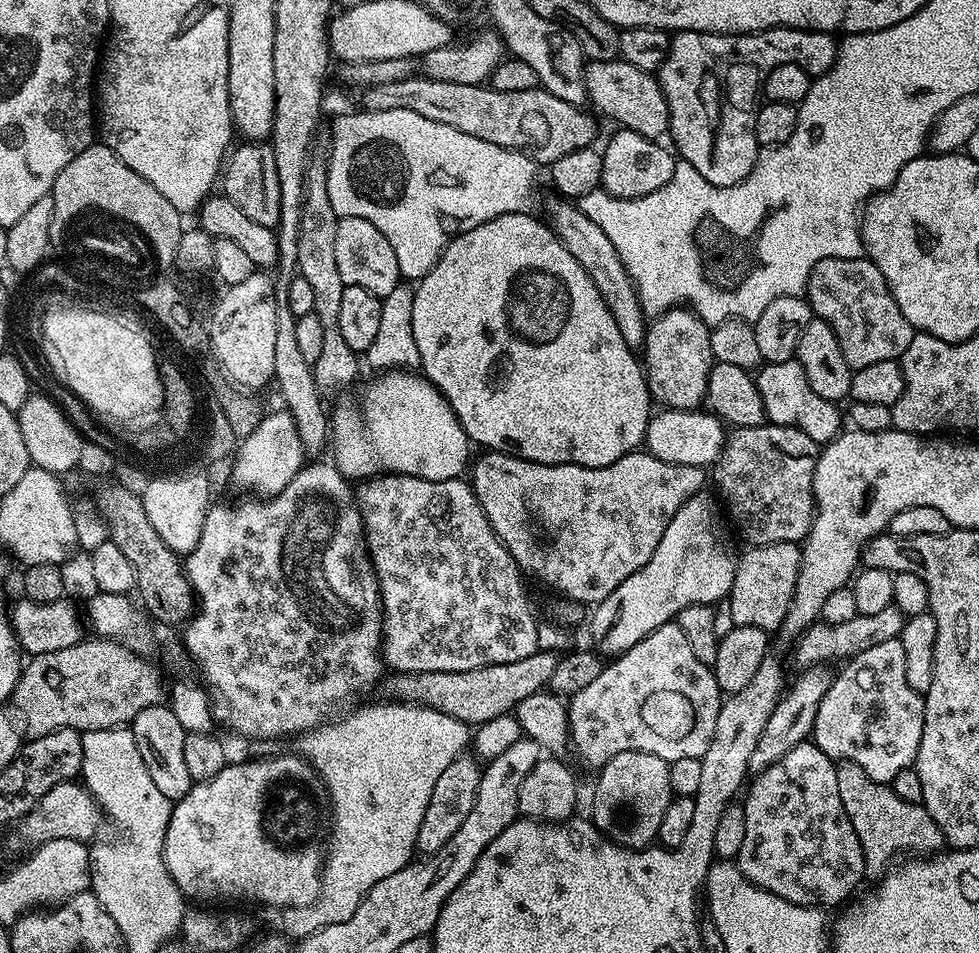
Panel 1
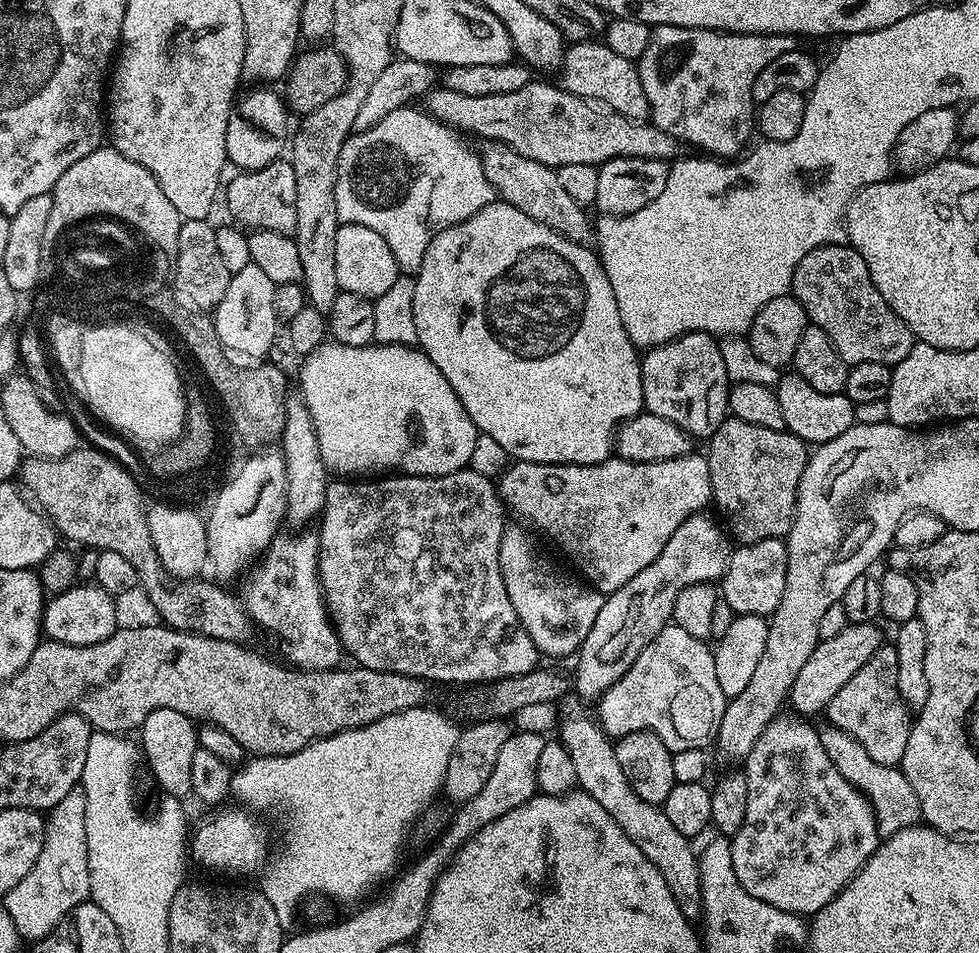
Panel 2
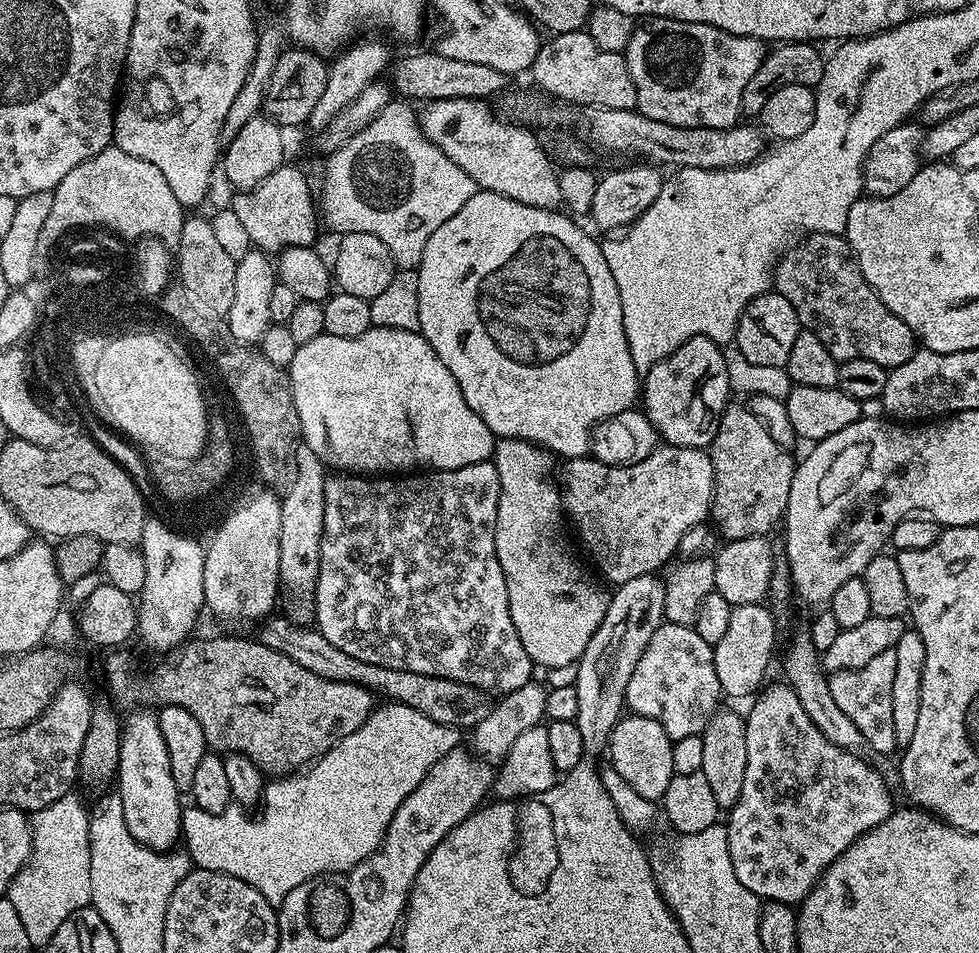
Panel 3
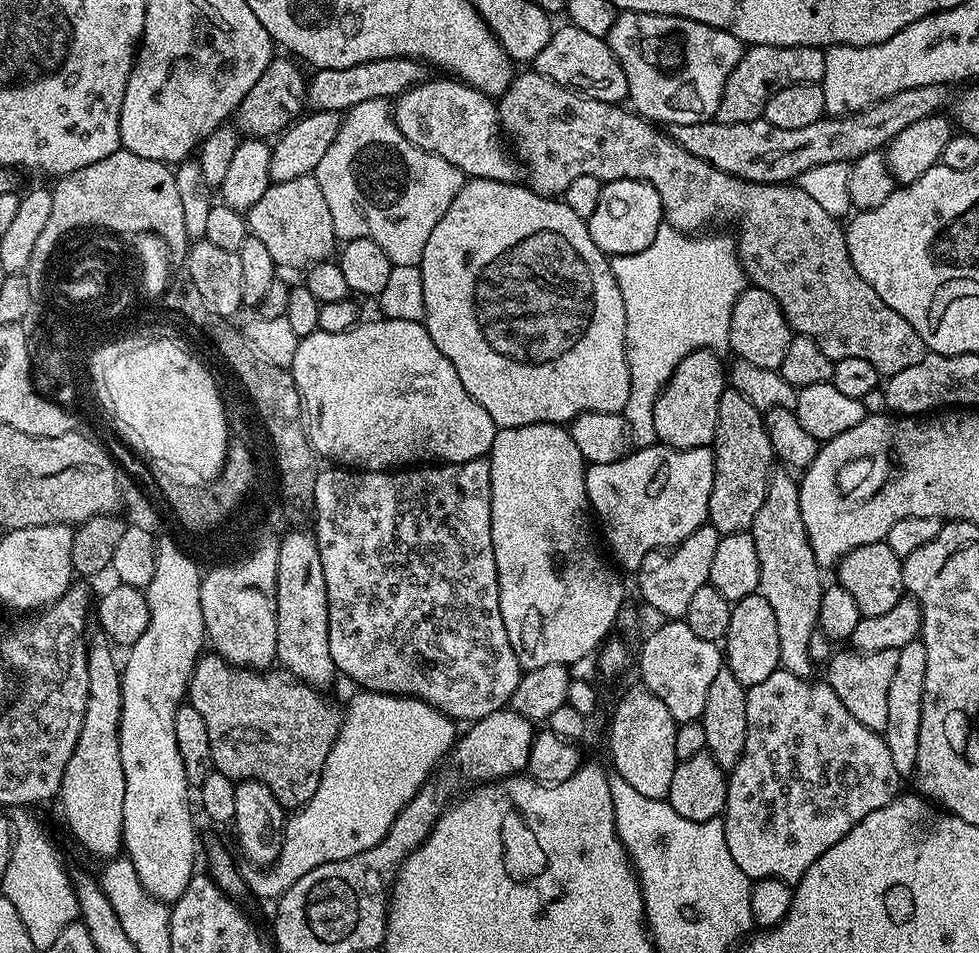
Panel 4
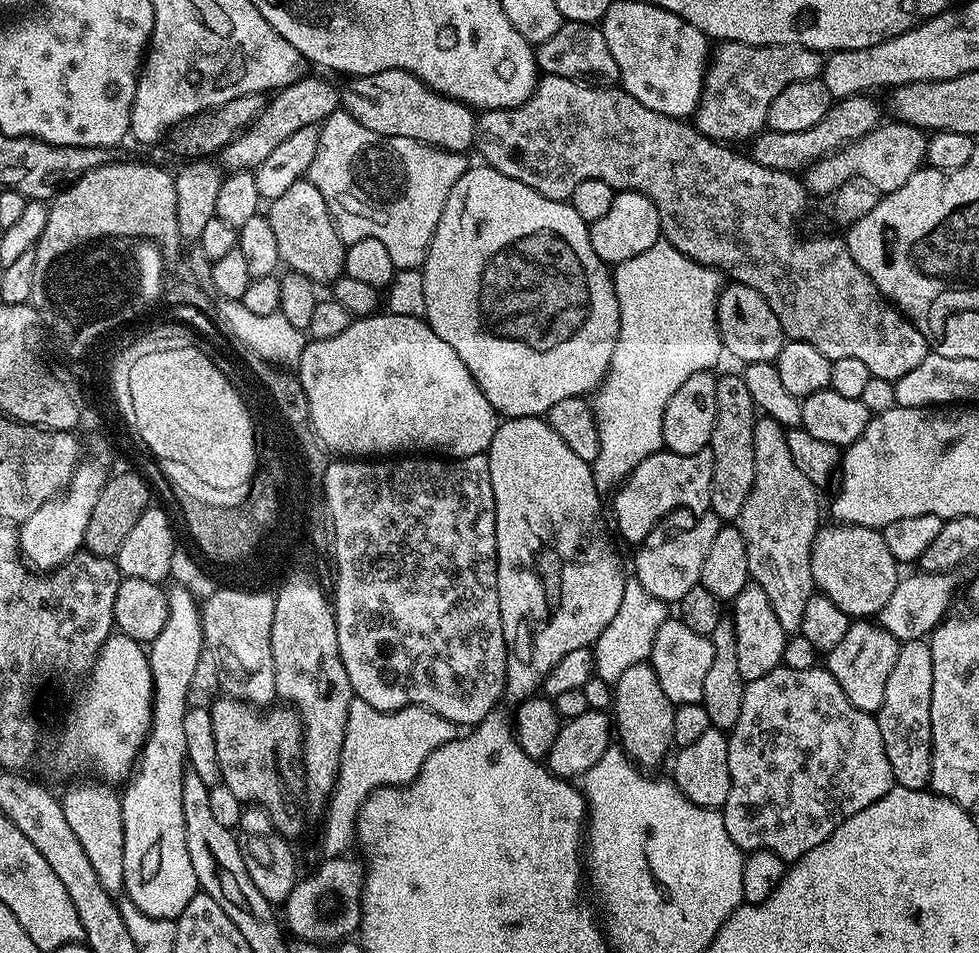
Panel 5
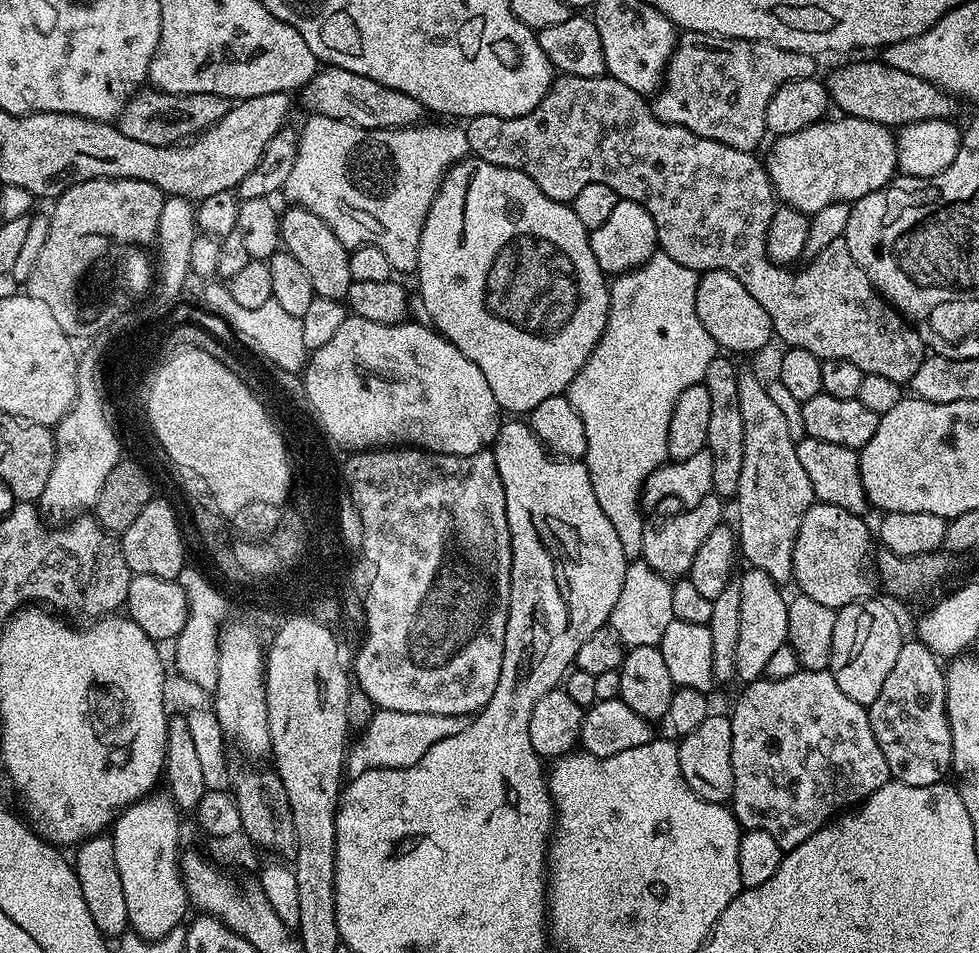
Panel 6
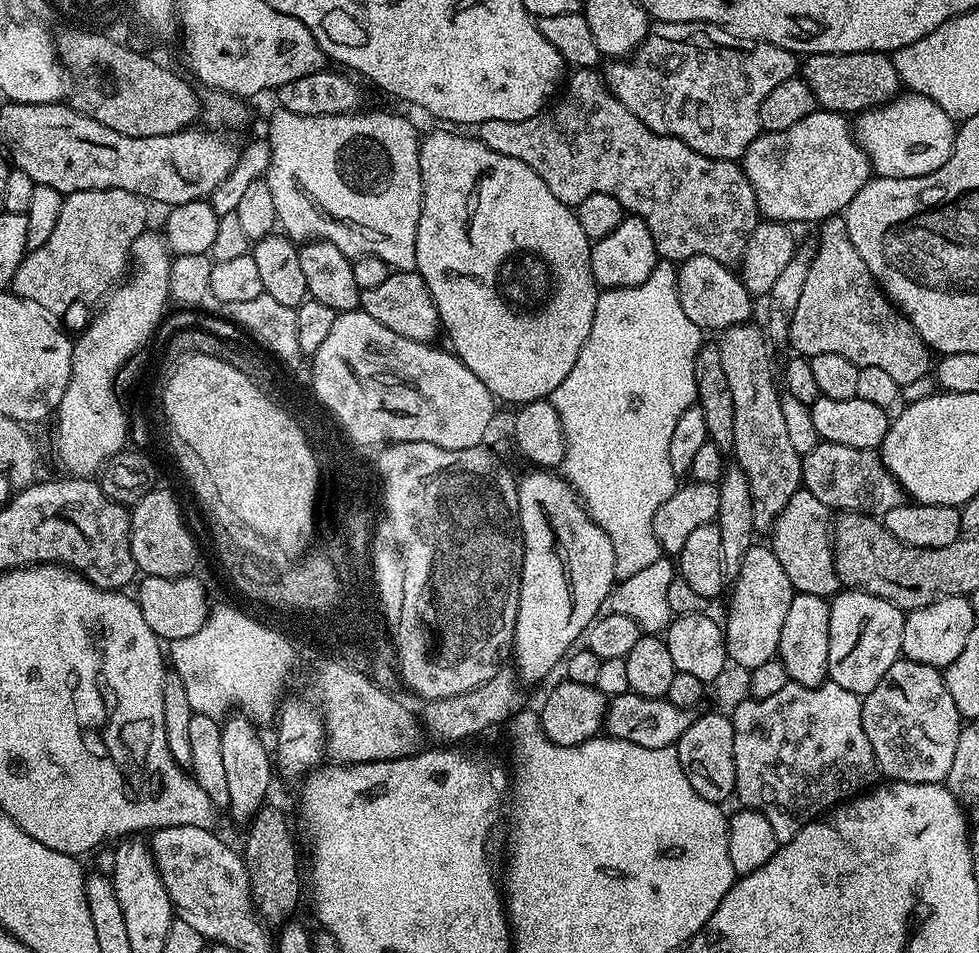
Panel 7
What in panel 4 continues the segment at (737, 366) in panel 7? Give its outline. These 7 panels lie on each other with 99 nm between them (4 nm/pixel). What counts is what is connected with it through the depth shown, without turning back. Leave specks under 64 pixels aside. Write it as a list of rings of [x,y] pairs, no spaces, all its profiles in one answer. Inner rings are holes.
[[[784,470],[773,471],[768,477],[762,510],[758,510],[750,529],[754,538],[754,550],[758,550],[758,592],[766,598],[766,602],[770,602],[770,610],[774,610],[774,622],[778,622],[780,668],[795,676],[808,678],[814,671],[810,658],[810,634],[818,630],[818,610],[826,584],[825,581],[820,581],[822,569],[814,558],[814,550],[810,550],[806,526],[802,526],[797,477],[787,471],[780,471]]]

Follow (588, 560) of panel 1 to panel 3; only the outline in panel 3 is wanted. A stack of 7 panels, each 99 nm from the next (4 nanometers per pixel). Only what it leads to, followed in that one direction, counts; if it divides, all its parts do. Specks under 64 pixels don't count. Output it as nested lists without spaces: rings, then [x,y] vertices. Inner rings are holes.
[[[658,446],[650,454],[650,458],[642,458],[642,462],[634,462],[621,468],[611,468],[591,458],[568,458],[563,464],[564,473],[561,476],[559,473],[558,484],[562,489],[567,519],[576,523],[585,546],[592,551],[591,563],[600,567],[599,575],[609,585],[619,586],[630,582],[630,578],[659,573],[659,568],[663,569],[673,559],[671,556],[683,542],[684,535],[691,528],[698,527],[703,520],[709,519],[712,488],[716,483],[712,457],[705,449]]]

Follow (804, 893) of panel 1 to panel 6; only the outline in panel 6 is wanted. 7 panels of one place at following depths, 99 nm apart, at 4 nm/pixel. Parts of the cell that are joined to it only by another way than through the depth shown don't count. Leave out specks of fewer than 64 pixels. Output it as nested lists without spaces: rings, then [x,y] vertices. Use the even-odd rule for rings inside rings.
[[[801,670],[790,678],[761,678],[743,687],[730,711],[734,770],[730,807],[741,829],[762,830],[774,837],[780,849],[787,850],[806,842],[834,814],[859,805],[889,783],[886,758],[882,758],[874,730],[870,730],[867,707],[842,694],[831,671]]]

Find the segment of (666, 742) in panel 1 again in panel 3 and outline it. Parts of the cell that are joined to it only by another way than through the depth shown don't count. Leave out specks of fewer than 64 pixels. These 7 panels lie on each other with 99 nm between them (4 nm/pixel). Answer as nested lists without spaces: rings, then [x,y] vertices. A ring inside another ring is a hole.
[[[663,623],[650,638],[624,699],[627,711],[637,716],[654,718],[670,739],[699,736],[722,704],[718,674],[714,670],[713,645],[698,638],[695,627]]]

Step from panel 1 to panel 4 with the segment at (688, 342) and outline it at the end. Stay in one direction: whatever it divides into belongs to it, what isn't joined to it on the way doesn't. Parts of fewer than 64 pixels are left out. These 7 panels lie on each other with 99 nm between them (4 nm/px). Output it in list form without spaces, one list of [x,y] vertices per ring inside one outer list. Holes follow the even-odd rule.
[[[700,348],[686,354],[654,402],[656,439],[670,448],[706,448],[716,436],[718,398],[726,387],[726,364],[715,352]]]

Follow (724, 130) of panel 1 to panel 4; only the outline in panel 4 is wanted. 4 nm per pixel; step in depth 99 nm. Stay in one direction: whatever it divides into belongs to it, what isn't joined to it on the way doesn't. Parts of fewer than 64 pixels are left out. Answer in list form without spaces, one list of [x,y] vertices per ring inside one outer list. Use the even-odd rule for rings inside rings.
[[[621,11],[606,39],[626,74],[631,107],[660,126],[704,124],[713,119],[726,78],[738,66],[746,47],[726,30],[653,12]]]

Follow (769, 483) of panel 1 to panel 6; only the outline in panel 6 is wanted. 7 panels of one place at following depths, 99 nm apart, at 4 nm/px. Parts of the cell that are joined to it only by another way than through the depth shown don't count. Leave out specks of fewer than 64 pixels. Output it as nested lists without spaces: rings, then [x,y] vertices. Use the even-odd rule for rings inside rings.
[[[717,354],[706,366],[703,383],[710,394],[710,426],[706,429],[706,442],[710,458],[714,461],[712,491],[721,498],[735,497],[738,478],[742,475],[742,414],[738,407],[738,382],[736,368],[724,354]]]

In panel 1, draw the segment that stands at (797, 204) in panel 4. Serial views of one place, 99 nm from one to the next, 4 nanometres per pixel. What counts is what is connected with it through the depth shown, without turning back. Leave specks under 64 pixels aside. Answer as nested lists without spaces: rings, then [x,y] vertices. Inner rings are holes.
[[[822,258],[814,270],[810,270],[806,299],[813,317],[825,320],[838,334],[838,346],[842,346],[842,358],[853,370],[871,366],[874,362],[899,360],[906,346],[910,346],[914,329],[906,322],[906,314],[898,310],[898,302],[882,278],[882,270],[867,258]]]

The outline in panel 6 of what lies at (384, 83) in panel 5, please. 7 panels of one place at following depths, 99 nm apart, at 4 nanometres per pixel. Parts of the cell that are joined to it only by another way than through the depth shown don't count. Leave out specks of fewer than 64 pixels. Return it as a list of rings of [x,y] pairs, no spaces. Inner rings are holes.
[[[321,67],[311,82],[304,85],[299,96],[305,113],[334,118],[359,128],[411,128],[421,123],[422,109],[419,102],[410,98],[410,94],[390,90],[382,86],[382,82],[374,82],[374,78],[341,68]]]

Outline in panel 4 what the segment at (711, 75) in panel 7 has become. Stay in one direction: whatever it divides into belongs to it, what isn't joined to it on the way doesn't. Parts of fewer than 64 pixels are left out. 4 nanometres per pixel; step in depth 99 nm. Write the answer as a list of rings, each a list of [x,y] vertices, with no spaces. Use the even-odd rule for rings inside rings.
[[[753,44],[745,47],[744,56],[734,66],[722,94],[715,119],[724,124],[751,122],[764,115],[766,102],[778,90],[791,84],[820,84],[826,74],[825,49],[814,46],[770,46]]]

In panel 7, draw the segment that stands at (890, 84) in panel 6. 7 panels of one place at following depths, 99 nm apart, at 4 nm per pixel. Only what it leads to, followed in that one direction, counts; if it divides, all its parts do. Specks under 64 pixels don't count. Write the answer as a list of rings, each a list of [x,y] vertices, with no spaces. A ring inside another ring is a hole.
[[[813,52],[802,64],[802,79],[810,86],[817,105],[826,112],[859,114],[893,100],[902,85],[891,55],[882,52]]]

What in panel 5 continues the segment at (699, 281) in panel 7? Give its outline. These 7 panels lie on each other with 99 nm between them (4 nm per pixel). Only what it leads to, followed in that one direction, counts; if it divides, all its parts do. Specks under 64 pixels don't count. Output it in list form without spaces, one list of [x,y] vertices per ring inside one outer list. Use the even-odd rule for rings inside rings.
[[[728,282],[721,287],[716,303],[716,325],[720,331],[720,341],[724,343],[725,353],[740,360],[741,365],[775,362],[786,339],[774,310],[766,306],[766,298],[762,298],[758,290],[750,290],[750,286],[745,284]]]

